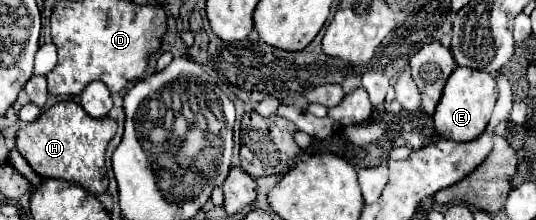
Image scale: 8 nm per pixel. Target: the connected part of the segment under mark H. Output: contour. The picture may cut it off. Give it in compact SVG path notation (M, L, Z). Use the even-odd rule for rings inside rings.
M66 100L44 110L38 120L22 126L16 132L16 148L28 160L32 170L42 178L58 178L80 184L94 196L100 196L108 188L106 176L106 146L116 134L116 120L90 118L80 104Z

